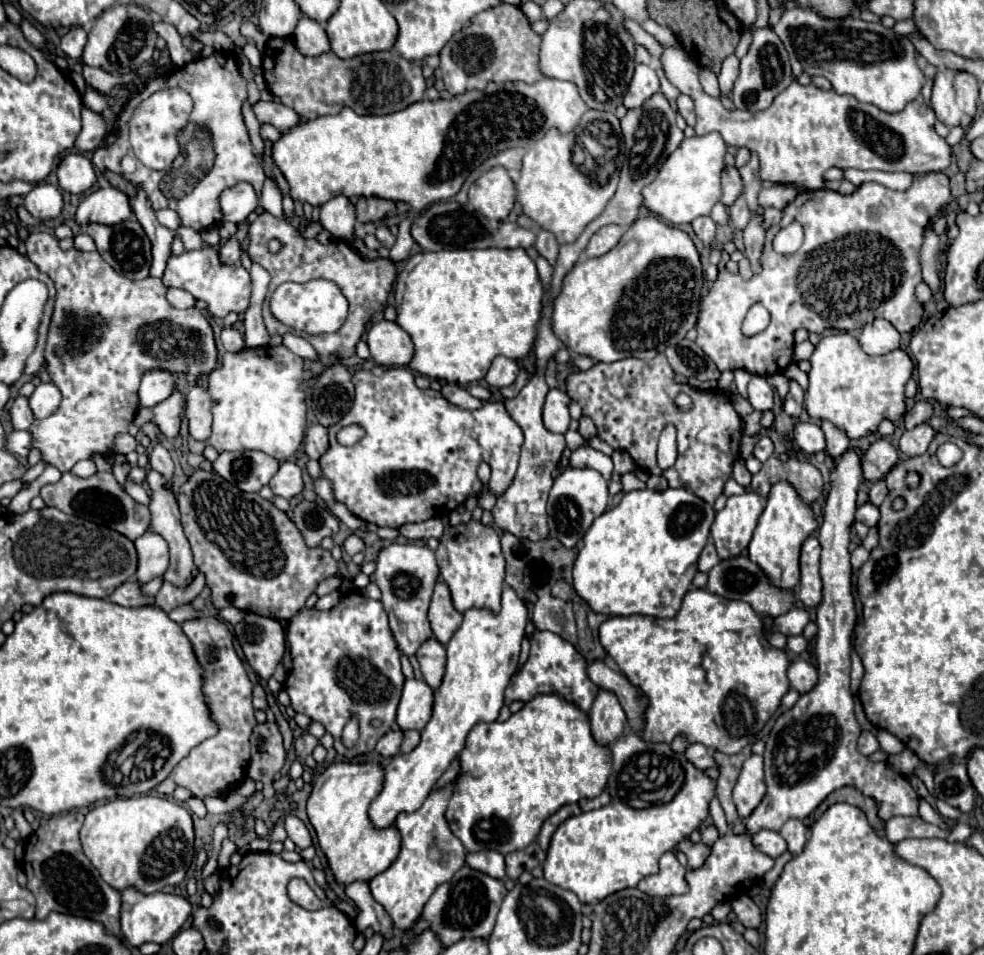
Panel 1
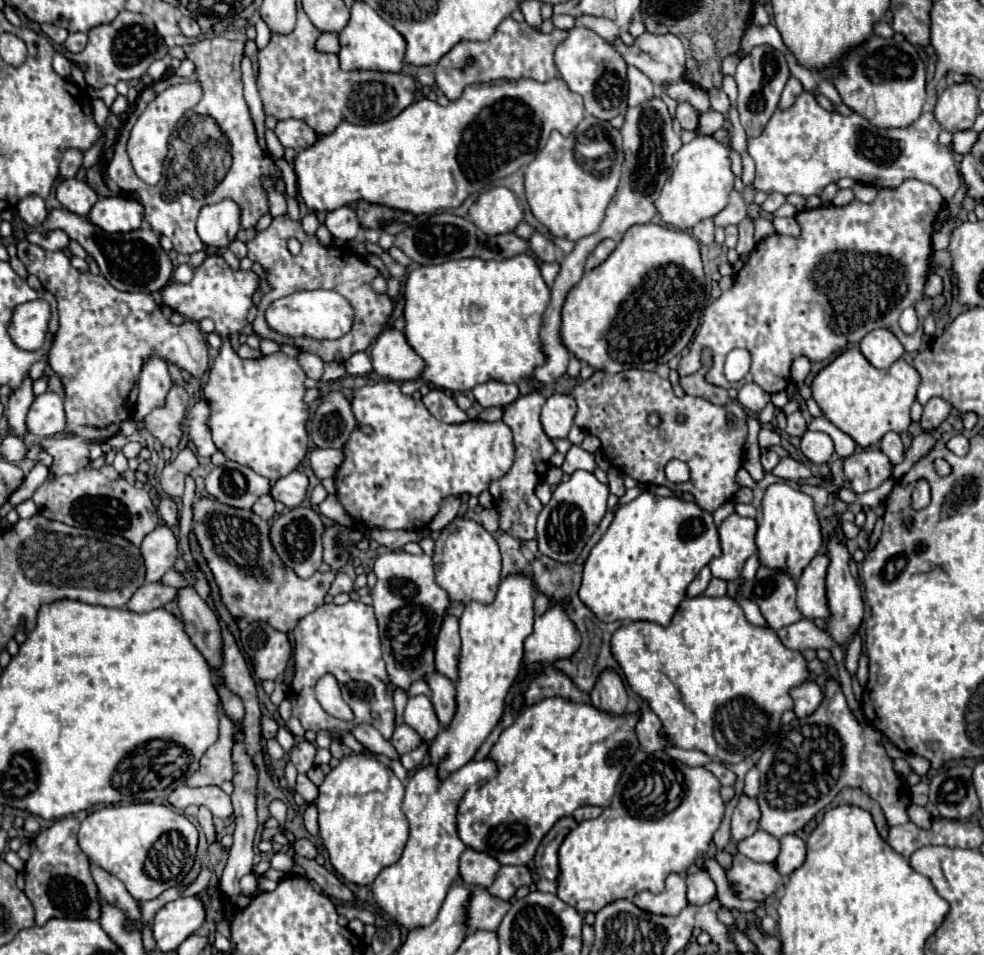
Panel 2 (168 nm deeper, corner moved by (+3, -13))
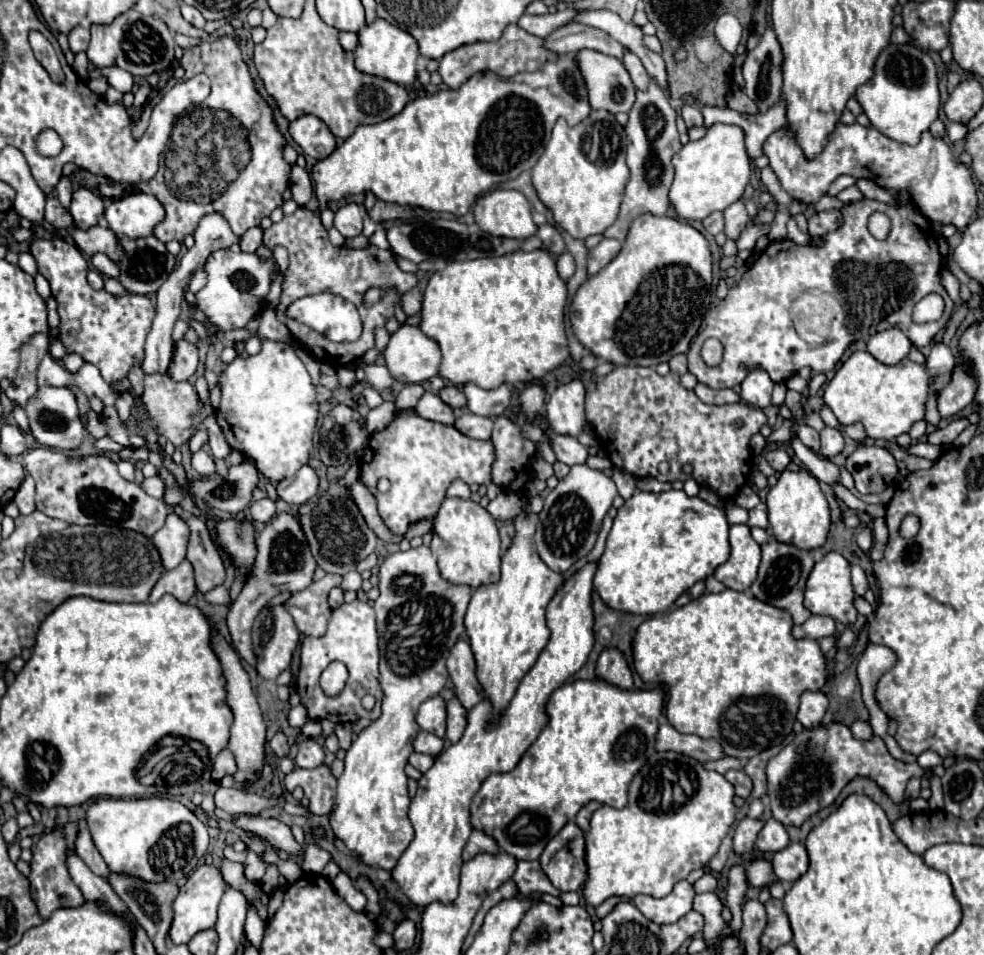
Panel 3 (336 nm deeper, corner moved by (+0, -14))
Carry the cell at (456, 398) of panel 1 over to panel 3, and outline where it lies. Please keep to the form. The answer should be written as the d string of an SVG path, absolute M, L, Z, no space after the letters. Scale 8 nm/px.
M425 392L419 402L417 402L417 414L421 414L427 420L435 420L441 424L455 424L455 416L453 416L453 408L447 406L445 402L441 402L441 398L433 392Z

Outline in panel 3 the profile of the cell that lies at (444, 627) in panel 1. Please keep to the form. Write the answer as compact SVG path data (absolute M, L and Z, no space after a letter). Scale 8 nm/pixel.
M459 638L453 646L453 650L449 652L447 670L449 670L451 682L455 686L457 698L467 710L471 710L475 704L479 704L483 700L483 696L485 696L483 688L477 684L477 678L475 678L473 652L465 638Z

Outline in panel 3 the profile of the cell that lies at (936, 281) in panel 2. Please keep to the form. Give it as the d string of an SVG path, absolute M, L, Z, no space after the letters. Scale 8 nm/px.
M943 270L943 272L941 272L941 284L943 284L945 290L949 292L949 296L957 302L957 300L959 300L959 280L957 280L949 270Z

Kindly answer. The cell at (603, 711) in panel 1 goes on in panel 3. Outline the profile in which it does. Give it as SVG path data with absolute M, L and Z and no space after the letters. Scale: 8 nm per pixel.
M605 650L597 660L597 678L621 690L633 688L633 674L619 650Z

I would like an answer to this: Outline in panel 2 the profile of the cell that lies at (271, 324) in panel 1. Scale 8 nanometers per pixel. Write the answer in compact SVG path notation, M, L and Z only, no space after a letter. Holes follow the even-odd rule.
M288 215L276 217L268 229L260 231L256 235L256 239L248 241L248 257L262 265L262 269L266 271L268 283L270 283L270 291L262 297L262 301L258 305L256 321L252 323L254 333L258 333L258 335L262 335L266 339L272 339L276 343L294 345L300 351L316 353L326 363L328 361L344 363L350 355L354 355L358 351L366 351L370 347L370 343L382 333L384 323L386 323L388 315L392 313L390 297L388 295L376 295L370 289L370 283L378 275L378 269L372 267L370 263L366 263L362 257L358 257L352 251L320 245L316 235L306 235L304 233L300 219L292 221ZM292 237L296 237L302 243L302 251L298 255L290 255L290 251L288 251L288 239L292 239ZM308 289L332 289L332 291L344 295L350 301L350 305L354 307L354 313L356 313L356 321L354 321L352 331L346 333L342 339L336 339L336 341L328 341L328 339L324 339L324 341L320 341L320 339L302 339L302 337L298 337L298 341L296 341L296 337L282 335L282 333L278 333L278 331L268 327L264 313L266 313L266 309L268 309L268 305L272 301L276 301L276 299L280 299L284 295L292 295L296 291L308 291Z

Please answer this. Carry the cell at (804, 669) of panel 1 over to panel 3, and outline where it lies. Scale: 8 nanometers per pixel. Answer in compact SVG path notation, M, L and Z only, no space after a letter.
M803 692L801 694L801 704L797 712L797 720L805 728L815 728L823 720L827 710L827 696L823 692Z

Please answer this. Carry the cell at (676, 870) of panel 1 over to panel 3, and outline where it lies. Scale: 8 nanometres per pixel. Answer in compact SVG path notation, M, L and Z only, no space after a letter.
M681 880L675 884L673 892L665 898L653 898L653 896L635 896L633 904L645 914L647 920L657 924L671 924L683 918L693 904L693 886L687 880Z

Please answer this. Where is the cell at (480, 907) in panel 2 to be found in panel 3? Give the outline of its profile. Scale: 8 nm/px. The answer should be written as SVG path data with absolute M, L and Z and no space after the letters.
M537 860L518 861L513 879L521 888L521 898L527 898L533 892L549 892L559 896L559 890L549 882L549 878L545 878Z

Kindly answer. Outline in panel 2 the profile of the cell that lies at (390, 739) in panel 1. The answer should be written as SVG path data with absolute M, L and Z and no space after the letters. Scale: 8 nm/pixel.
M406 723L396 727L396 731L394 731L390 741L392 741L392 745L396 747L396 751L400 755L404 755L408 751L414 751L414 749L418 749L422 745L422 737L412 727L408 727Z

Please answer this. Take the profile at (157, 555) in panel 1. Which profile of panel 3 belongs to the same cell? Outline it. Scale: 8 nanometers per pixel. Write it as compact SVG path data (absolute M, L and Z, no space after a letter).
M169 514L165 526L157 530L157 534L153 534L153 544L157 546L157 552L161 554L165 572L173 570L175 566L183 562L187 540L189 540L189 528L185 520L181 520L177 514Z

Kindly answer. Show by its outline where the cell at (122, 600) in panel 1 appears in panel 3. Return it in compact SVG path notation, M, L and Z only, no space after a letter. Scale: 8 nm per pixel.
M183 560L177 568L165 572L157 580L157 584L153 586L153 590L149 594L149 602L157 602L165 594L171 594L179 602L187 604L189 598L195 594L195 590L197 590L197 586L195 586L195 580L193 580L193 568L187 560Z

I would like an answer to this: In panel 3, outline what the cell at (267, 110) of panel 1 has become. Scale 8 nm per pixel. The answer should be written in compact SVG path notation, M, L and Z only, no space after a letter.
M301 116L289 124L291 138L301 146L303 154L319 160L331 154L335 148L335 136L329 128L315 116Z

